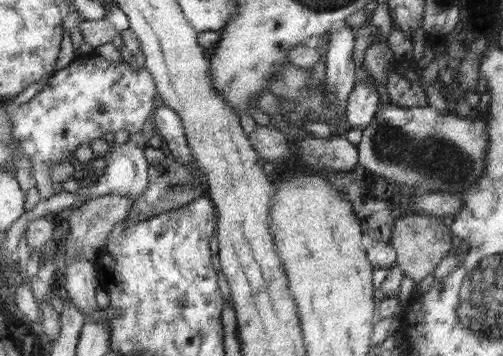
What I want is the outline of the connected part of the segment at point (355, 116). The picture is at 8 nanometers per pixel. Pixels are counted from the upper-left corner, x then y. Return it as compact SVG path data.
M357 82L348 95L345 115L352 129L362 131L373 127L378 112L378 88L370 82Z

